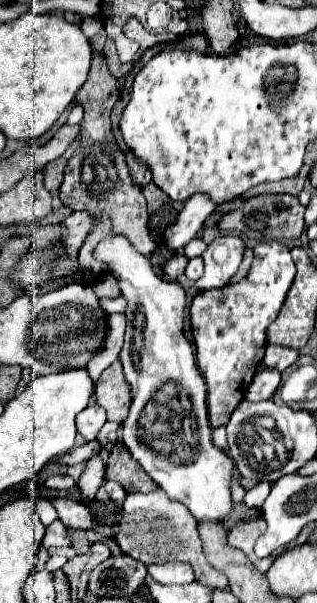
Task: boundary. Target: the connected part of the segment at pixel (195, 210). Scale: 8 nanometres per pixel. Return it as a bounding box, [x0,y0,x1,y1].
[164,195,216,253]

